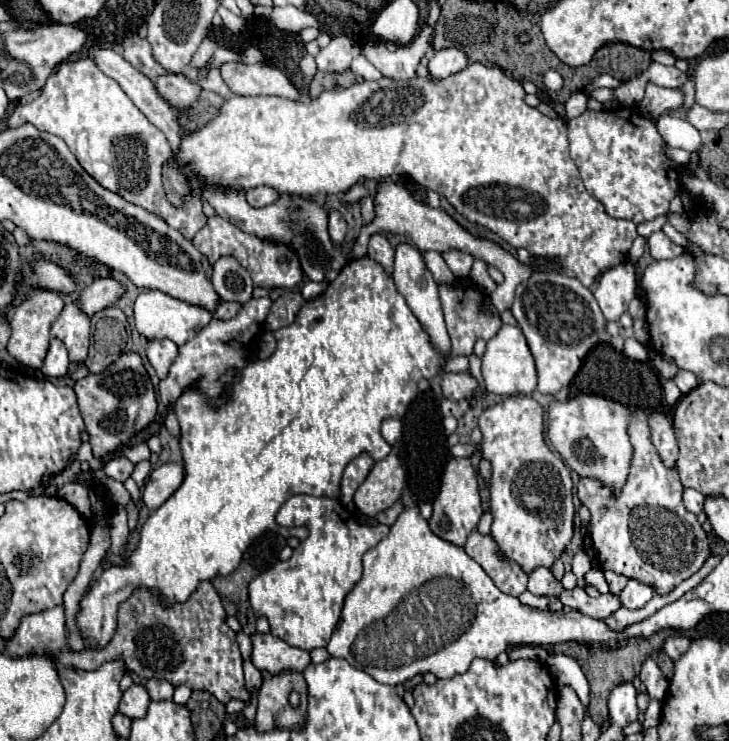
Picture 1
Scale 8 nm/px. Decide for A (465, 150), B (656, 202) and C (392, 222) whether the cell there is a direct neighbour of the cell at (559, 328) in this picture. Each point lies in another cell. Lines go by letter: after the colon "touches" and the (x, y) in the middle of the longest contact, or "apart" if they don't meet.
A: touches (578, 280)
B: apart
C: touches (517, 286)

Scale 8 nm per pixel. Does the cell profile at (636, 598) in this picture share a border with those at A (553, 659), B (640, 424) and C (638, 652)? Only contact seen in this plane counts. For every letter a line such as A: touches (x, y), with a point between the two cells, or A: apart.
A: apart
B: touches (643, 583)
C: apart

